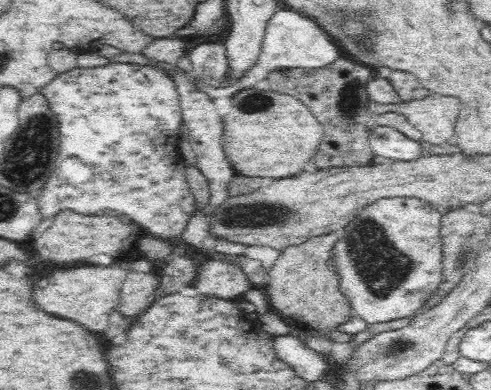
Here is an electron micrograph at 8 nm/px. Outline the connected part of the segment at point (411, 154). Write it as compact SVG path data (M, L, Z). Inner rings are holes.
M376 126L369 132L370 147L386 161L411 163L422 157L421 144L387 126Z

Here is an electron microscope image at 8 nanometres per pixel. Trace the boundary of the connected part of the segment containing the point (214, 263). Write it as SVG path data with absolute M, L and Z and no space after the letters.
M213 257L201 266L192 292L202 292L203 295L231 300L248 292L254 286L241 267L244 259L234 261L230 258Z

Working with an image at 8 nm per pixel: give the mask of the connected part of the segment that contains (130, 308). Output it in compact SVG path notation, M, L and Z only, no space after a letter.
M128 271L128 276L121 286L122 292L120 292L120 302L116 306L116 312L122 318L138 316L142 310L150 306L151 292L156 285L158 285L158 276Z

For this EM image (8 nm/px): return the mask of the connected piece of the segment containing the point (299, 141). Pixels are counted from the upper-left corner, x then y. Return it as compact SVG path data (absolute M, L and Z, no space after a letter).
M248 88L235 92L232 108L221 117L223 122L222 146L232 168L242 176L261 179L284 179L304 172L304 164L317 154L324 129L302 102L280 92L257 91Z

